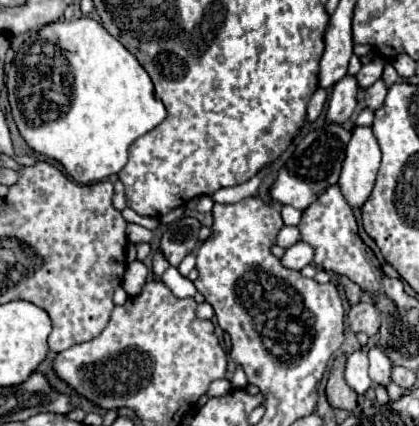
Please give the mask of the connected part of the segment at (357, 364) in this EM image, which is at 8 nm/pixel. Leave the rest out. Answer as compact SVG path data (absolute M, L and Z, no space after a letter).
M355 350L353 354L347 356L345 380L357 394L365 394L367 388L371 386L367 366L369 366L369 362L367 362L367 352L365 350Z

